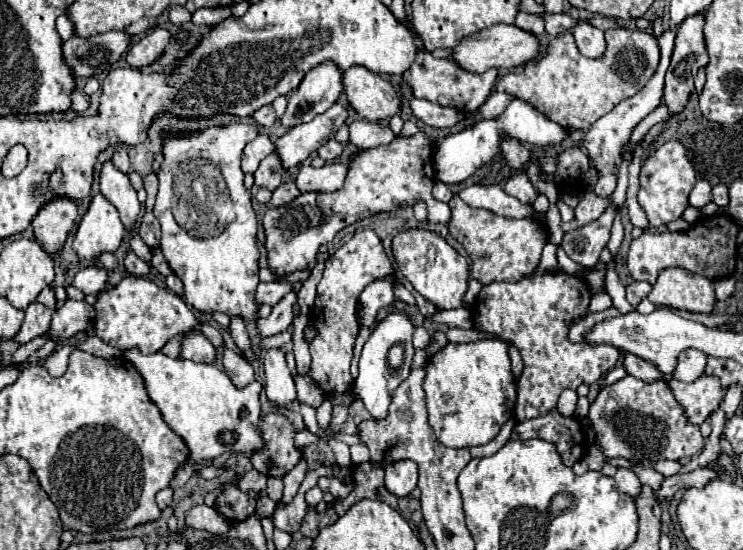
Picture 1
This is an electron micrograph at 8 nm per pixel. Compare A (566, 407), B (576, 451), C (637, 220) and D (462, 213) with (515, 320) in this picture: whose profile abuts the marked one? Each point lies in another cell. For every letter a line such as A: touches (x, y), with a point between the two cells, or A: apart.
A: touches (561, 393)
B: touches (537, 416)
C: apart
D: touches (506, 281)

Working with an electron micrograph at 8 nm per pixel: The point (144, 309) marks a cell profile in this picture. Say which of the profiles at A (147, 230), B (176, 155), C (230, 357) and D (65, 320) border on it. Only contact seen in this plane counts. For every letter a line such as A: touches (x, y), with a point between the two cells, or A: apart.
A: apart
B: touches (186, 302)
C: apart
D: touches (93, 318)

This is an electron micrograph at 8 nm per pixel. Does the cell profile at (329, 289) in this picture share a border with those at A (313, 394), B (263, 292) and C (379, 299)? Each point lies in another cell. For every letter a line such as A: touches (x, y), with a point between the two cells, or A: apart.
A: touches (317, 384)
B: apart
C: touches (361, 293)

